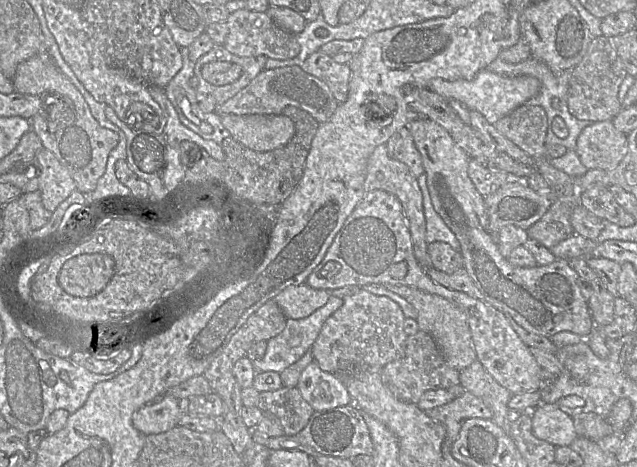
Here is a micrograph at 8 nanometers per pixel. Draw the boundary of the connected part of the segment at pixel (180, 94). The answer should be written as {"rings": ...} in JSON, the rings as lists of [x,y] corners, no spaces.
{"rings":[[[189,48],[180,50],[183,66],[165,87],[166,95],[184,126],[203,139],[221,144],[231,134],[223,126],[220,115],[203,112],[199,107],[196,90],[190,85],[190,79],[195,75],[195,63],[189,59]]]}

